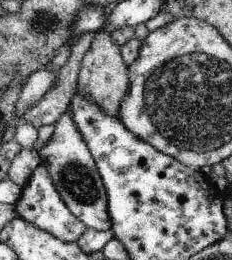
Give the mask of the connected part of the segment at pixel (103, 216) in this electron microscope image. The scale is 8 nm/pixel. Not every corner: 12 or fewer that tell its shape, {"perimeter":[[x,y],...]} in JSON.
{"perimeter":[[72,114],[39,150],[62,200],[86,228],[111,229],[97,163]]}

